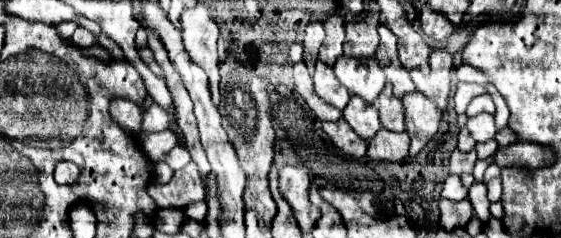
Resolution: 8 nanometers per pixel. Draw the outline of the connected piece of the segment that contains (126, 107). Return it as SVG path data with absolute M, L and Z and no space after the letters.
M113 99L109 105L109 113L111 113L111 117L115 117L113 121L129 133L133 133L141 127L141 109L137 105L133 105L131 101Z

